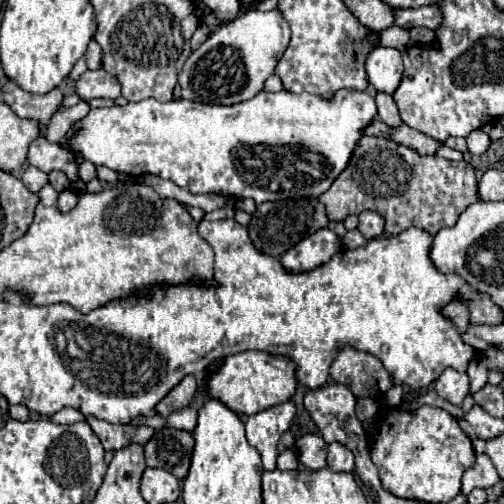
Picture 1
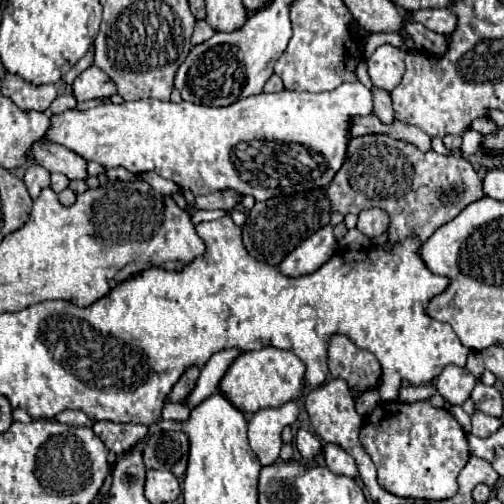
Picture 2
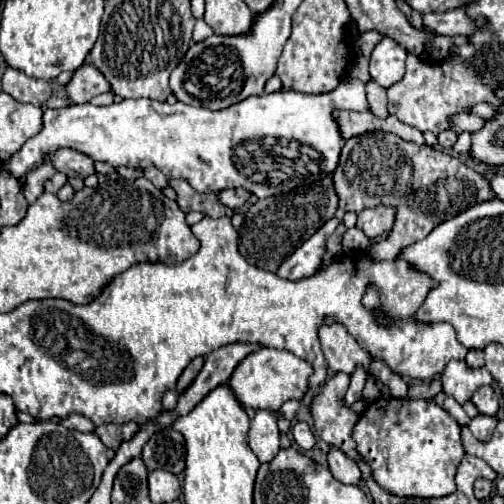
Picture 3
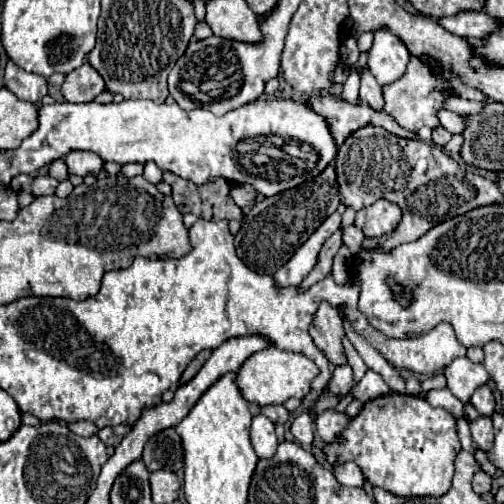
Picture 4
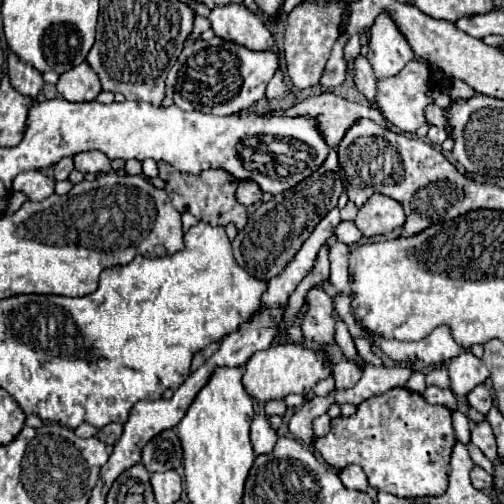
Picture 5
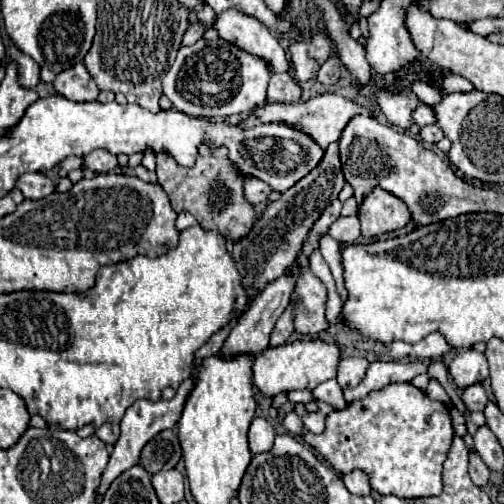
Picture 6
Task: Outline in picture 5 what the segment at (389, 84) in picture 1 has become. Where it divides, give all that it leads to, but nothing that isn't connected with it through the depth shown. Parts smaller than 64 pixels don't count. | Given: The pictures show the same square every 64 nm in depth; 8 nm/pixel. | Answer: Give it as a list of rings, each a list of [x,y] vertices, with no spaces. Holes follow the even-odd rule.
[[[378,16],[376,24],[370,28],[368,62],[374,68],[378,80],[392,78],[414,58],[404,36],[398,32],[396,24],[388,16]]]

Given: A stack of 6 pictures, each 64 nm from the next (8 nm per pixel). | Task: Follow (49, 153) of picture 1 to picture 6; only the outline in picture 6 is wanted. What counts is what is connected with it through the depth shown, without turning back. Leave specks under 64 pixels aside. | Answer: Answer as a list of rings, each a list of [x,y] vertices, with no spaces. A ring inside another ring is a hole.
[[[94,150],[94,152],[86,154],[82,160],[84,160],[84,168],[90,168],[96,174],[112,172],[116,168],[116,156],[112,156],[110,152],[104,152],[104,150]]]

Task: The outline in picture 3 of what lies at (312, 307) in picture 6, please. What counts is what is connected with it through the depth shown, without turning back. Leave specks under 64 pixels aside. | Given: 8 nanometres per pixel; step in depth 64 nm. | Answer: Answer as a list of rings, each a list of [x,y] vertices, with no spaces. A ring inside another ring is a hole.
[[[340,324],[324,326],[320,328],[318,334],[320,334],[326,362],[332,372],[344,372],[352,376],[356,366],[364,366],[366,374],[370,374],[370,364],[372,364],[370,352],[360,348],[344,326]]]

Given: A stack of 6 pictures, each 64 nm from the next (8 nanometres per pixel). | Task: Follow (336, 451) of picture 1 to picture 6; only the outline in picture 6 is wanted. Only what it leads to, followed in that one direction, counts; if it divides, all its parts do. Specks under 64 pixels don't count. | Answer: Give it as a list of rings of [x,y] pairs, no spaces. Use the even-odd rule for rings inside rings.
[[[352,470],[352,472],[344,474],[342,480],[344,480],[346,488],[348,488],[352,494],[362,494],[362,496],[366,496],[366,494],[370,494],[370,490],[372,490],[372,488],[370,488],[370,482],[368,482],[368,476],[366,476],[362,470]]]

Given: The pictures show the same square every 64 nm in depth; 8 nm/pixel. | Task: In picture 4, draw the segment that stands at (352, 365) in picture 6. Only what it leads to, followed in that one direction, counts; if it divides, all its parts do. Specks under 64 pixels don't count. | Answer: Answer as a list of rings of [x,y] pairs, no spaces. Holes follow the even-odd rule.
[[[336,366],[334,374],[332,374],[332,380],[328,384],[328,392],[340,396],[340,394],[350,392],[352,386],[354,386],[354,376],[352,376],[350,366]]]

